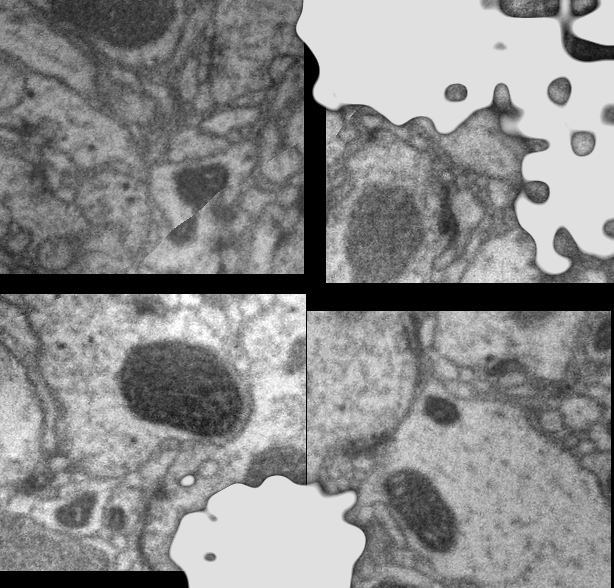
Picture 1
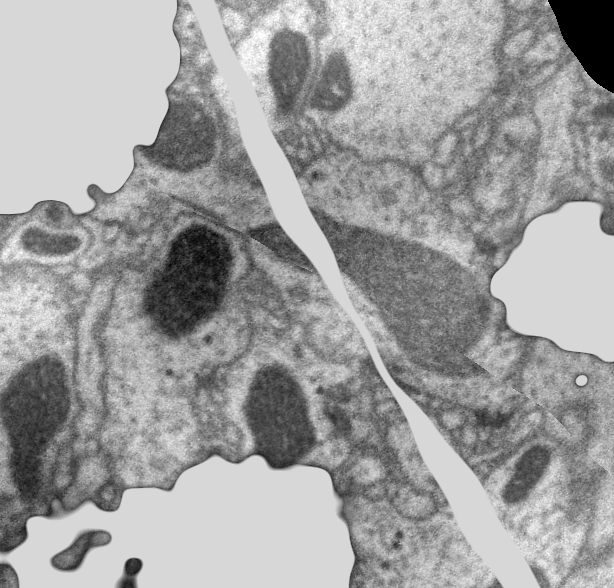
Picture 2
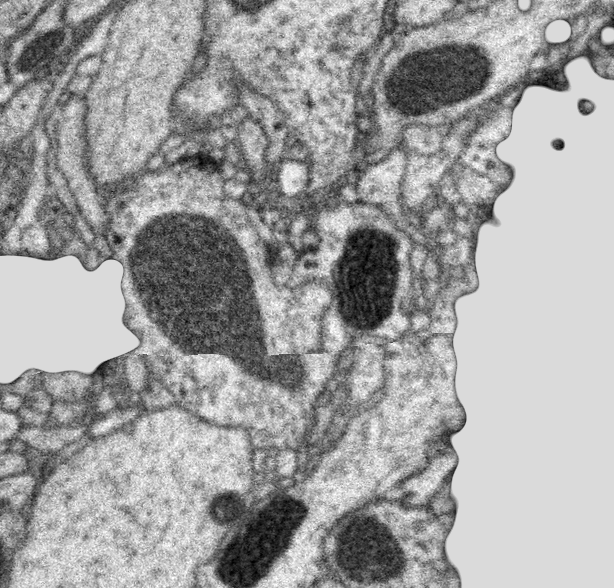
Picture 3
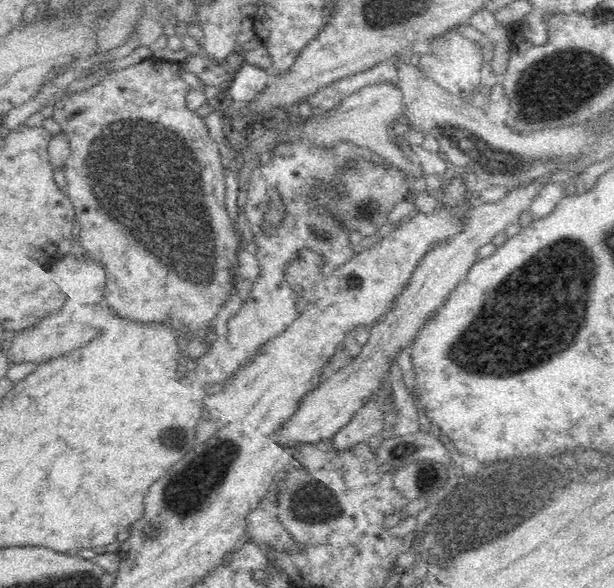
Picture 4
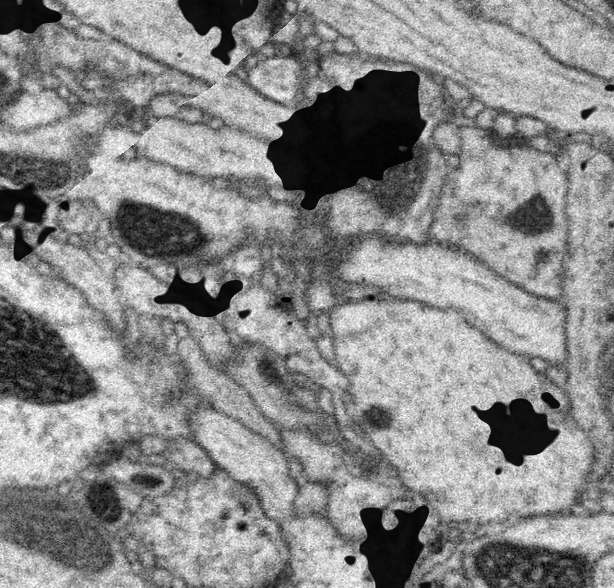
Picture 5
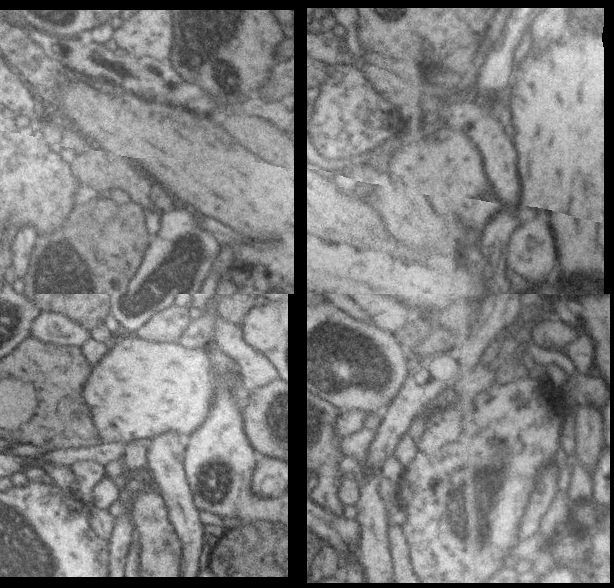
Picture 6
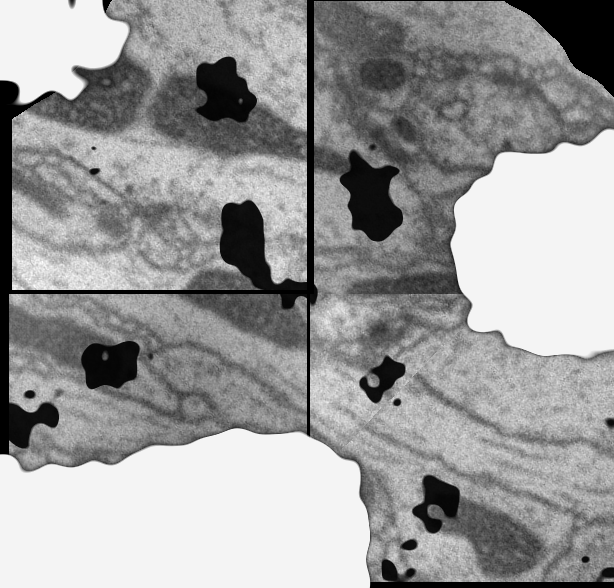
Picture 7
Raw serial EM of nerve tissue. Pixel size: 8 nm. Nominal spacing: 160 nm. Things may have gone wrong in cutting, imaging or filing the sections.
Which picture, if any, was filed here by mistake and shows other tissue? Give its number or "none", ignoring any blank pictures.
6

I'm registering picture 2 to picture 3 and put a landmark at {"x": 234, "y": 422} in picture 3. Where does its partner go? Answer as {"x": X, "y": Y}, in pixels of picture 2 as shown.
{"x": 362, "y": 178}

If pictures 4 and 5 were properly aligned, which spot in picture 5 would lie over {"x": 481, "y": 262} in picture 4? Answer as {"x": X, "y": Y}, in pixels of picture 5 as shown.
{"x": 39, "y": 285}

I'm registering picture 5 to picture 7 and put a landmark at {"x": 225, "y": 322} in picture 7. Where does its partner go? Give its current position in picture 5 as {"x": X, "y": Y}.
{"x": 177, "y": 211}

